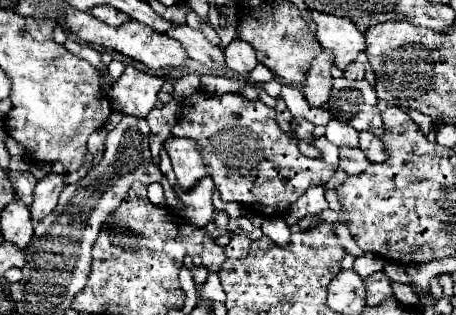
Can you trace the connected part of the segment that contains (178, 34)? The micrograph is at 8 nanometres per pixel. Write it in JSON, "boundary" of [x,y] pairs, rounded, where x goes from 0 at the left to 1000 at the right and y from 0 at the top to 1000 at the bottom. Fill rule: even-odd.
{"boundary":[[[393,83],[379,89],[375,102],[366,102],[366,114],[388,121],[401,152],[410,159],[414,184],[454,203],[454,216],[463,222],[489,222],[493,216],[493,190],[489,190],[489,159],[471,140],[463,140],[441,95],[423,95],[414,83]]]}

